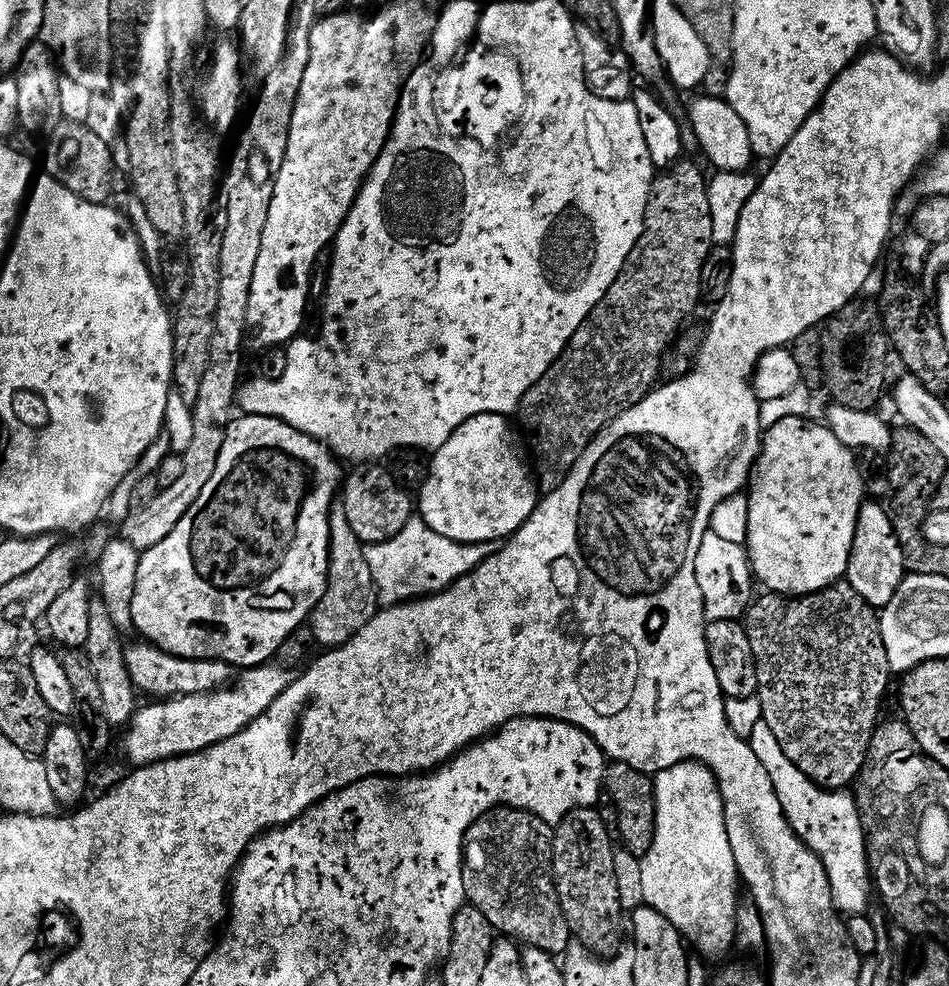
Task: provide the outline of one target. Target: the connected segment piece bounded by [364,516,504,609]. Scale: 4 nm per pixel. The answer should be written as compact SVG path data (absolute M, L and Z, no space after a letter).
M413 516L392 540L364 547L366 562L370 565L370 574L374 579L377 605L381 609L395 608L399 604L436 595L468 576L489 557L495 556L503 545L501 540L472 545L458 544L430 530L423 517Z

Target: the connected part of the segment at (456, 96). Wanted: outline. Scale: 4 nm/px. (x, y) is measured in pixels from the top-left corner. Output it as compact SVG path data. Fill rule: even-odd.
M474 50L463 53L458 63L450 65L444 69L438 76L436 82L433 81L433 101L438 104L438 116L444 130L452 136L474 137L484 146L500 144L501 140L509 132L519 125L521 117L524 116L525 110L525 86L522 79L522 71L515 59L501 51L491 50ZM458 112L466 114L466 118L460 122Z

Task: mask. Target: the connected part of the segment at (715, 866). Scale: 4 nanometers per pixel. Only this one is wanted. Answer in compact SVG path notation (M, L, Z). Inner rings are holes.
M689 762L674 766L665 772L655 773L654 783L656 786L656 833L654 834L654 846L650 846L647 856L643 857L640 862L642 866L642 894L644 895L645 905L658 910L658 914L665 916L680 931L680 935L684 937L685 941L691 947L693 944L702 955L720 956L723 952L733 951L736 942L736 905L738 903L736 884L738 888L738 873L736 863L734 862L734 850L730 850L730 838L726 834L724 807L722 806L720 789L716 786L716 778L703 764Z

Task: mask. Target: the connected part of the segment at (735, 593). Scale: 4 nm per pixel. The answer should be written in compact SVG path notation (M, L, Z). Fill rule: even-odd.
M709 531L702 538L702 546L698 546L698 562L694 562L694 570L698 578L698 590L702 592L704 615L709 621L739 621L747 613L754 600L754 577L745 545L725 542L718 538L718 534Z

